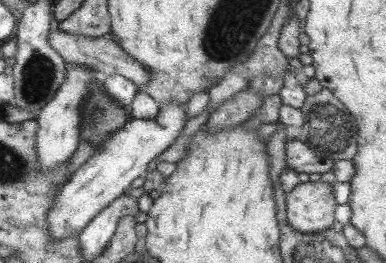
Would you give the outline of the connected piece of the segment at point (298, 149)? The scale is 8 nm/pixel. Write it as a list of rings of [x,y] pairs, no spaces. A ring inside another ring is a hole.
[[[294,138],[285,141],[285,162],[286,166],[293,168],[297,174],[323,174],[331,171],[334,160],[316,154],[309,146]]]

